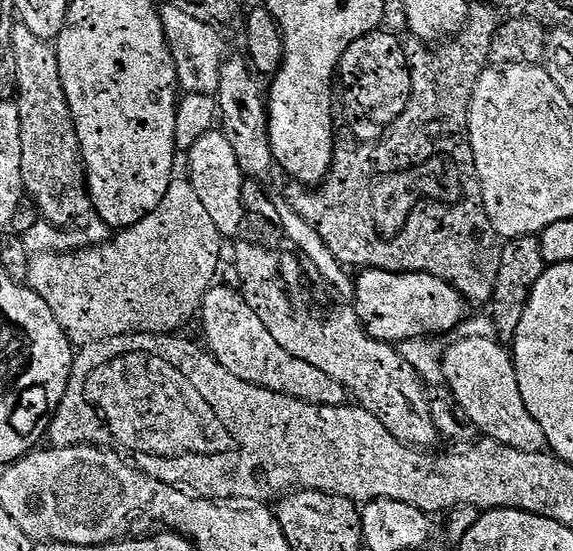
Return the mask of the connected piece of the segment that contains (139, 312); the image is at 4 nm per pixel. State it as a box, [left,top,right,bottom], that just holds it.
[25,180,224,347]

